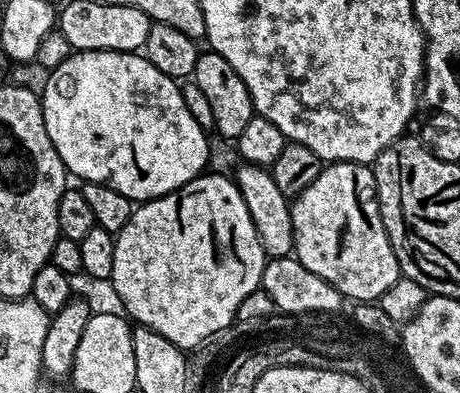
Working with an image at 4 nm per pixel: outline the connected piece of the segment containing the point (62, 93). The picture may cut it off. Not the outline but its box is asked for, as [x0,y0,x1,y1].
[40,50,209,203]

